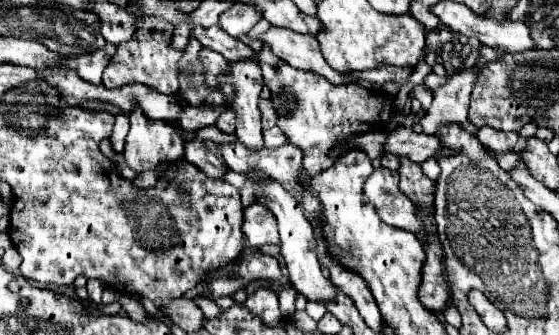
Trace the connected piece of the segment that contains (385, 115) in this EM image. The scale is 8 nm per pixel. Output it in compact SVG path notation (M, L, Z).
M268 45L262 47L260 55L260 67L264 85L272 93L272 103L278 109L278 127L284 131L284 135L304 151L304 169L308 175L314 175L322 169L328 169L334 159L328 157L328 149L334 147L338 141L346 139L354 133L366 133L372 129L382 129L388 125L394 101L390 101L386 94L374 89L364 89L358 83L352 85L332 85L318 73L308 73L290 67L282 59L278 59Z

